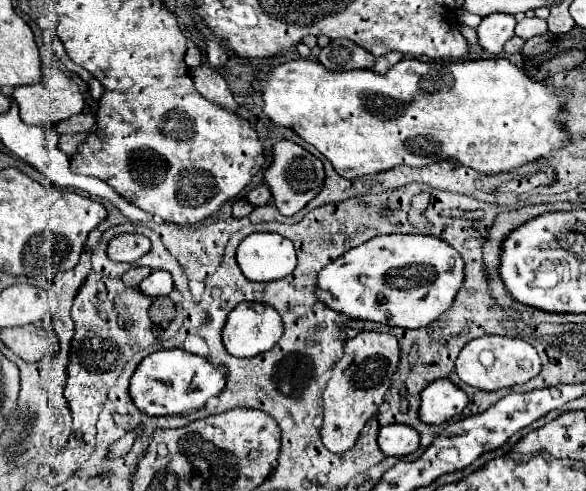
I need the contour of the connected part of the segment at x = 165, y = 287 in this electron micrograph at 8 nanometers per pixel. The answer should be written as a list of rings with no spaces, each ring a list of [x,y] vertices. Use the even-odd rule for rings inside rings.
[[[156,270],[156,272],[150,272],[150,276],[146,276],[140,282],[140,290],[152,298],[154,296],[168,296],[174,290],[174,280],[172,280],[170,272]]]

